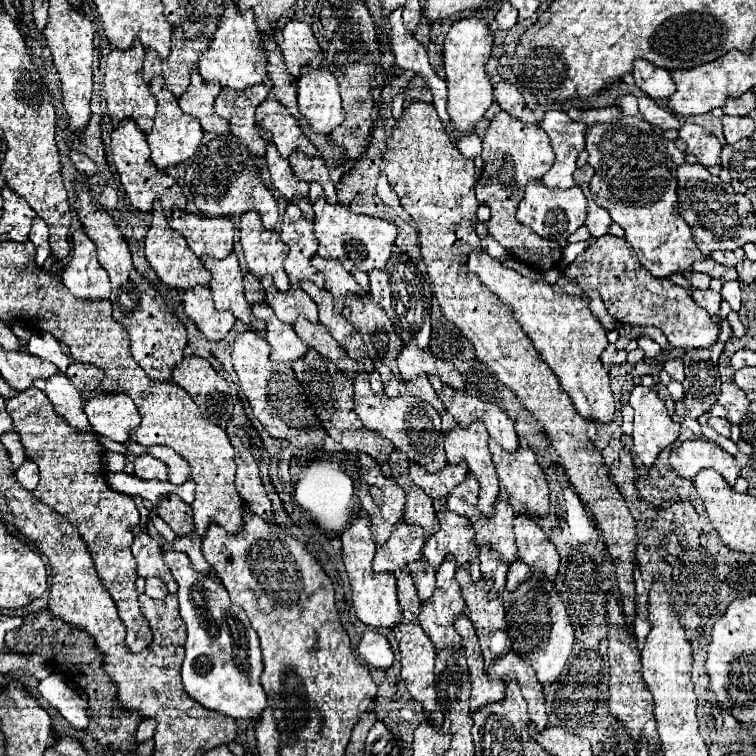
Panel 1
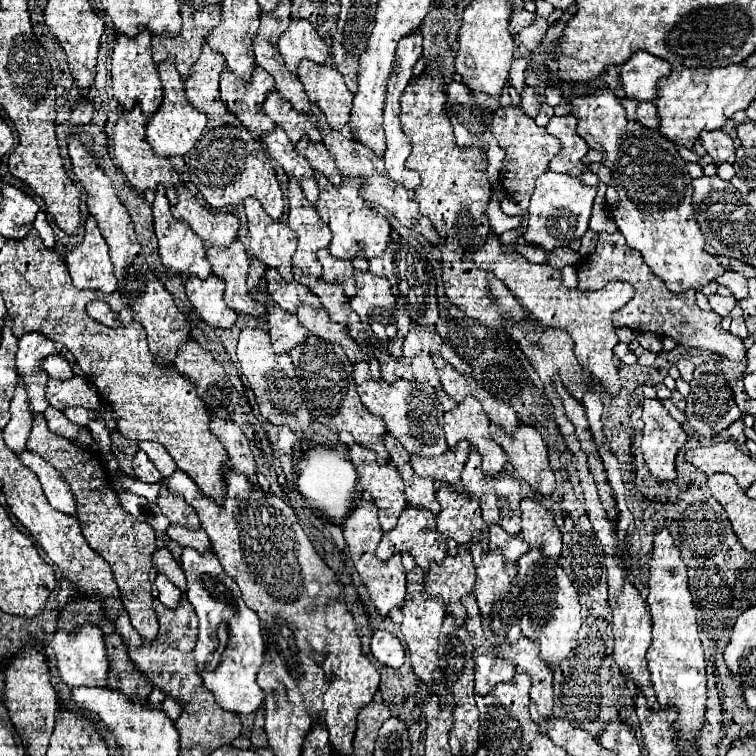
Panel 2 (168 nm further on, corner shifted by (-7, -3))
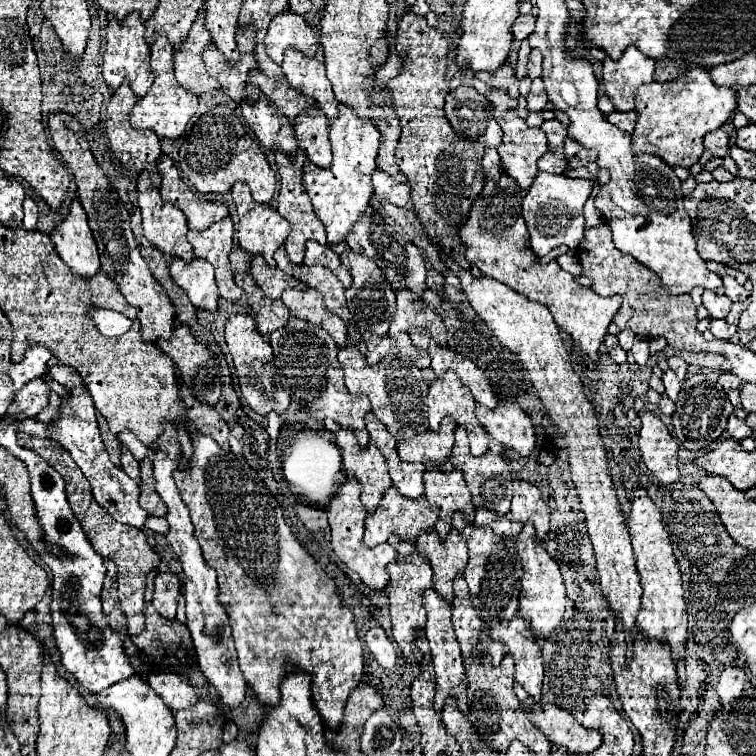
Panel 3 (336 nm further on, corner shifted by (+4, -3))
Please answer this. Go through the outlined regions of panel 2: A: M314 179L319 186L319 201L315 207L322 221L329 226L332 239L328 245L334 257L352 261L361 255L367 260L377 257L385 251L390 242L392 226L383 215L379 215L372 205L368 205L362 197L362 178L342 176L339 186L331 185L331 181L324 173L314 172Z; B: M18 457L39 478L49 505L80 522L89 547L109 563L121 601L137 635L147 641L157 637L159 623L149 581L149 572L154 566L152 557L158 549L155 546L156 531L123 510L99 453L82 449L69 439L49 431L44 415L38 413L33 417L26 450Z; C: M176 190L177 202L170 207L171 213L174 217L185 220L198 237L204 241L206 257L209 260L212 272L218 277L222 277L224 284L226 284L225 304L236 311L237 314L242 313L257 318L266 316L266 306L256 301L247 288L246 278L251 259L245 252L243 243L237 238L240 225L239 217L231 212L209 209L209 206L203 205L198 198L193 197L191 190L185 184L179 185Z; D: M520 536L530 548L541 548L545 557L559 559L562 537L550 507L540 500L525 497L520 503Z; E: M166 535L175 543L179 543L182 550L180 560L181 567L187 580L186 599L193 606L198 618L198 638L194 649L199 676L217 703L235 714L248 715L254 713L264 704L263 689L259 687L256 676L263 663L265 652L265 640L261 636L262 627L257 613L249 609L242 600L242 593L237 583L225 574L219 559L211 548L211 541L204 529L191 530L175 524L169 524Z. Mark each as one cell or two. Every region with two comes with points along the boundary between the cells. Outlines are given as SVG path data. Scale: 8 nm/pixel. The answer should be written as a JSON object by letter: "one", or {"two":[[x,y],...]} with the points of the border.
{"A":"one","B":{"two":[[26,450],[44,458],[67,482],[73,495],[80,521]]},"C":{"two":[[236,238],[228,245],[221,247],[215,245],[206,246]]},"D":"one","E":{"two":[[184,547],[190,546],[198,552],[204,552],[210,548]]}}

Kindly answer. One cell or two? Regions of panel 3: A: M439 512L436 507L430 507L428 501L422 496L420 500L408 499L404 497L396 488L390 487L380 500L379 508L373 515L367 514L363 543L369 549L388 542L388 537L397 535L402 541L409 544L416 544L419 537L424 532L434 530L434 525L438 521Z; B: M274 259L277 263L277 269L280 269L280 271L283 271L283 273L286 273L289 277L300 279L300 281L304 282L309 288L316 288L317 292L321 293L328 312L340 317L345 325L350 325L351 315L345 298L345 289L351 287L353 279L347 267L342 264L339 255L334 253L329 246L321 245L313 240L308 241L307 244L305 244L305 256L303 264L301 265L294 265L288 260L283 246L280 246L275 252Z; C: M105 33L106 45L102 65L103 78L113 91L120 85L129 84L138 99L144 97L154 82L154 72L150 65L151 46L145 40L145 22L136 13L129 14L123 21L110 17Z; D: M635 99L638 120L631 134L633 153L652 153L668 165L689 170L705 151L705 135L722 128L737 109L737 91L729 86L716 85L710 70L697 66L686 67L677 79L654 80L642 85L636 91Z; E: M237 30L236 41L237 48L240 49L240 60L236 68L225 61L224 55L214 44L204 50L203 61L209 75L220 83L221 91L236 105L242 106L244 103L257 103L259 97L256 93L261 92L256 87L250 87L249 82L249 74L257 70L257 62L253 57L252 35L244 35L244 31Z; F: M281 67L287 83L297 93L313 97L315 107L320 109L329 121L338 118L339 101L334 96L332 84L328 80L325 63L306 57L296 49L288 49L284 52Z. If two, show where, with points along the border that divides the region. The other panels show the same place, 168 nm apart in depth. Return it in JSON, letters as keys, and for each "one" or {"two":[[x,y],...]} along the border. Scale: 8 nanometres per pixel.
{"A":"one","B":{"two":[[303,265],[313,267],[316,264],[321,264],[325,266],[345,288]]},"C":"one","D":"one","E":"one","F":"one"}

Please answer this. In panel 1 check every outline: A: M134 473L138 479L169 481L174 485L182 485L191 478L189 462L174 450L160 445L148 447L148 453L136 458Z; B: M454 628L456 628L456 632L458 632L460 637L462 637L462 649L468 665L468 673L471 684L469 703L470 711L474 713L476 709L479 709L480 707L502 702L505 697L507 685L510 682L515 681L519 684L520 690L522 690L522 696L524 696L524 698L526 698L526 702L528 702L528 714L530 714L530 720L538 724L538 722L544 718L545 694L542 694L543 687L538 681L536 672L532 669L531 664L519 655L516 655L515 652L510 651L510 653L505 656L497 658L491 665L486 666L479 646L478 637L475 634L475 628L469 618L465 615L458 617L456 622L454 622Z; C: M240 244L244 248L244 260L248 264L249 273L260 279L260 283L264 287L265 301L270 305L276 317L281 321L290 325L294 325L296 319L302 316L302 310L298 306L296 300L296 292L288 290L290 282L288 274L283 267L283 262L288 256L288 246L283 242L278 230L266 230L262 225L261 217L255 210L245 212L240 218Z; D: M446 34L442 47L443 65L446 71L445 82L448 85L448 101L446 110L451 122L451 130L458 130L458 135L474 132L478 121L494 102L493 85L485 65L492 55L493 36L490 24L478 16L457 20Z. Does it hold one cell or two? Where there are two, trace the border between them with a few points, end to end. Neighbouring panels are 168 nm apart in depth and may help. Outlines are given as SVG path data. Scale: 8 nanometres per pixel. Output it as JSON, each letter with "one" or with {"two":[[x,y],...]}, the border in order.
{"A":{"two":[[148,453],[157,457],[167,468],[168,480]]},"B":{"two":[[486,666],[486,672],[492,678],[497,677],[506,685]]},"C":{"two":[[260,279],[268,274],[272,279],[273,285],[279,291],[287,290]]},"D":"one"}

